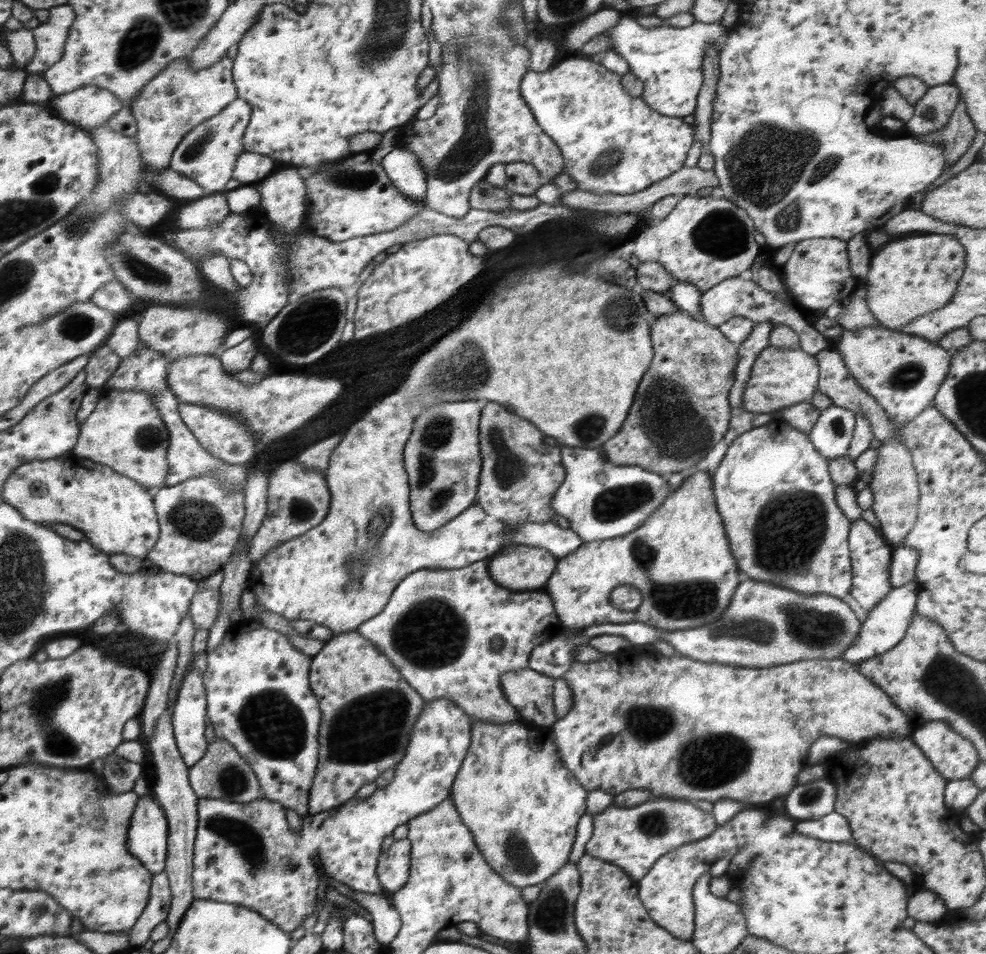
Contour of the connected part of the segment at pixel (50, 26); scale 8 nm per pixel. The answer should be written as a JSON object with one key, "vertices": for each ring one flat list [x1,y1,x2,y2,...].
{"vertices":[[67,5,49,8,46,15,46,20,33,29,37,49,24,69,27,73,43,73,56,65,66,52,71,26,77,17,72,7]]}

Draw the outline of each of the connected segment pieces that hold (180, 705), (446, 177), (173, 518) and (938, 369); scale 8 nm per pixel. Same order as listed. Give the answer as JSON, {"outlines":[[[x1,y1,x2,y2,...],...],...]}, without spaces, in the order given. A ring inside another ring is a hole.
{"outlines":[[[190,669,177,693,173,709,174,738,189,768,204,757,206,743,207,694,203,677,198,669]],[[490,39,452,41,442,49,443,62,437,77,441,97,435,113,430,119,398,126,400,133,396,141,396,146,412,150,425,170,427,207,457,219,466,216,471,209,469,196,472,187,485,178,492,166,500,163,530,163,538,169,546,183,553,183,553,178,564,172,564,157,552,138,538,126,521,94,522,78,526,76,526,72,530,72,530,50,518,45,512,49,501,50,494,47]],[[211,472,189,478,175,486,160,487,153,495,153,502,159,537,147,560,162,571,190,577,197,583,222,569,242,532,245,501,244,492,240,488,220,485,219,478]],[[878,324,854,331,843,329,837,338,831,338,828,342,828,347,837,350,844,359,850,376,884,409,897,432,924,409,933,405,933,398,950,370,953,357,952,352,938,343,930,342,916,334,893,332]]]}

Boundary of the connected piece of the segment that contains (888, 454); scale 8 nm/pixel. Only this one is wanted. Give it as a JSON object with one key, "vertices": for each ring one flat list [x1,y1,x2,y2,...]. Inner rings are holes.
{"vertices":[[899,434,893,436,889,442,882,442,877,449,879,457,872,470,873,479,869,484,874,500,872,510,880,522,880,533,892,547,896,547,916,523,919,500,917,476,910,451,899,440]]}

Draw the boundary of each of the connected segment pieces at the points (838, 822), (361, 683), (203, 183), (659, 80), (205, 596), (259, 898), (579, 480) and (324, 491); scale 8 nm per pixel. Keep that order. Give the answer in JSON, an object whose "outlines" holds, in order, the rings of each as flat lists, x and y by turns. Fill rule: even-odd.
{"outlines":[[[837,810,820,818,800,821,791,828,808,838,828,842,851,842,853,838,848,819]],[[357,630,334,635,324,643,322,650,312,657,309,681,322,713,318,767,309,792,308,812,312,815,343,805,358,790,363,791,364,784,375,781,384,770,395,768,404,759,412,727,426,700,401,677,395,664]],[[236,99,217,115,211,116,201,125,195,126,178,144,169,162,169,167,182,177,190,177,199,184,206,195,220,193,232,178,236,160,244,153,242,138,248,126,252,106,245,100]],[[625,13,618,25,602,33,610,38,610,49,616,51,630,67,634,74,644,84,641,95,652,110,669,117,684,118,694,114,697,96,703,83,702,62,705,49,712,44,717,50,722,50,726,36,732,29,724,28,719,23,695,23,688,28,672,28,662,24,658,28,644,28,638,25,633,17]],[[200,590,194,593,189,606,190,617,194,621,194,629,210,631,218,618,221,607,221,592,213,590]],[[199,798,191,883,194,899,205,898,206,901,231,902,246,906,275,923,280,930,291,933,300,928,308,914,314,913,324,876,316,860,312,860,308,852,302,852,301,835,290,829,286,821,286,808,279,802,266,798,250,802]],[[564,446,561,457,567,473,550,506,556,518,568,519,569,528,583,543,622,536,640,528,672,492,665,476,641,466,613,465,601,457,599,450]],[[286,461,277,466,270,474,266,491,266,515,260,529,253,536,248,560,252,564,278,548,286,539,300,537,308,530,318,527,328,515,331,495,321,470,305,470,299,462]]]}

